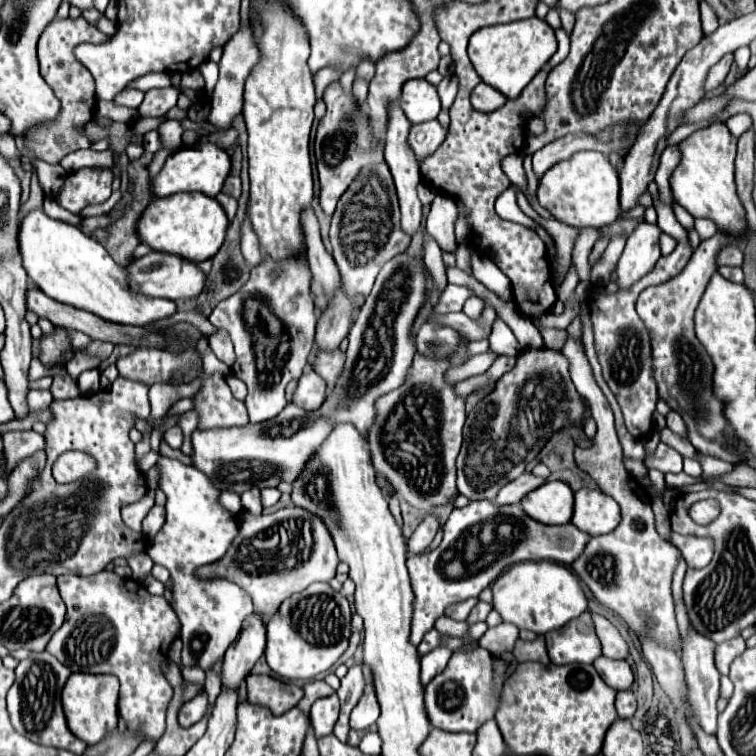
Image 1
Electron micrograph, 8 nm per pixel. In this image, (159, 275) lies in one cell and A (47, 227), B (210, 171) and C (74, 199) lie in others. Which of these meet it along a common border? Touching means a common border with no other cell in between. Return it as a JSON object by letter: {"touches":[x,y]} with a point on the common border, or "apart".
{"A":{"touches":[143,293]},"B":"apart","C":"apart"}

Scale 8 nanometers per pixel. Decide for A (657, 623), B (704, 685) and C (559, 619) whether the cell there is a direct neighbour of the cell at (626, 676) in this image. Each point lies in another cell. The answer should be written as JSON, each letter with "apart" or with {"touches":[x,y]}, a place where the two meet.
{"A":"apart","B":"apart","C":"apart"}

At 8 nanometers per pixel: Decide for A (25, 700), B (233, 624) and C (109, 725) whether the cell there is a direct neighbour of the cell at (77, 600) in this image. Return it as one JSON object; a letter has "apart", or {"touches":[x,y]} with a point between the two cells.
{"A":{"touches":[59,660]},"B":{"touches":[177,618]},"C":{"touches":[118,690]}}

